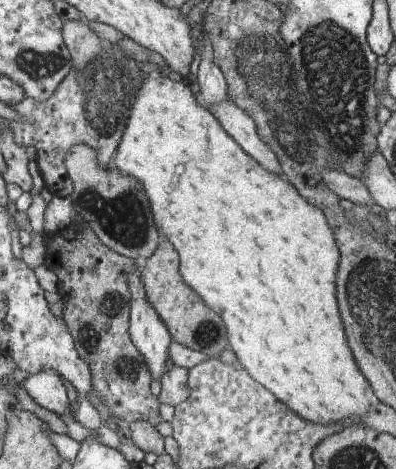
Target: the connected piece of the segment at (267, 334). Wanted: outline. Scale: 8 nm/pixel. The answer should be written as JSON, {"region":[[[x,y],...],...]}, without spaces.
{"region":[[[147,75],[146,83],[142,85],[141,92],[138,93],[137,100],[134,101],[133,111],[130,112],[128,123],[124,127],[122,139],[116,148],[115,156],[111,165],[120,169],[122,175],[128,175],[142,183],[144,193],[150,201],[150,207],[154,215],[157,230],[166,237],[172,245],[177,247],[181,261],[181,275],[185,279],[186,285],[194,289],[204,299],[206,305],[212,310],[221,314],[222,321],[226,325],[228,347],[234,351],[238,362],[245,369],[261,382],[270,393],[275,394],[282,402],[285,402],[294,413],[299,414],[306,421],[316,423],[316,425],[342,425],[342,421],[348,421],[350,417],[361,418],[366,413],[370,413],[372,405],[366,396],[366,386],[369,379],[364,379],[365,374],[360,373],[356,367],[354,359],[350,357],[350,347],[344,337],[342,321],[338,315],[338,303],[334,295],[334,281],[336,281],[336,269],[338,269],[338,249],[336,243],[330,235],[330,227],[320,211],[320,207],[312,207],[306,203],[298,190],[284,177],[278,177],[272,170],[262,166],[256,158],[246,153],[235,138],[226,133],[221,121],[218,121],[214,114],[196,103],[192,97],[192,91],[188,85],[182,83],[182,78],[166,77],[165,75]]]}

